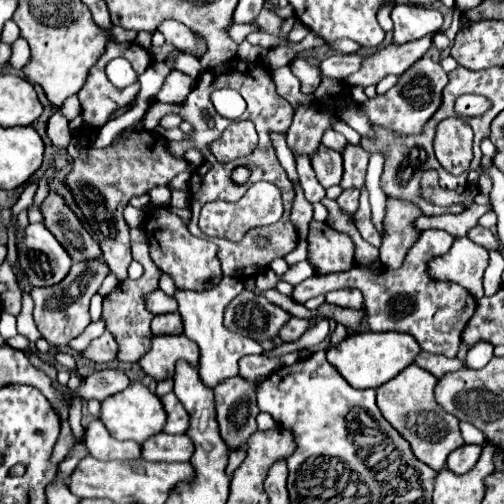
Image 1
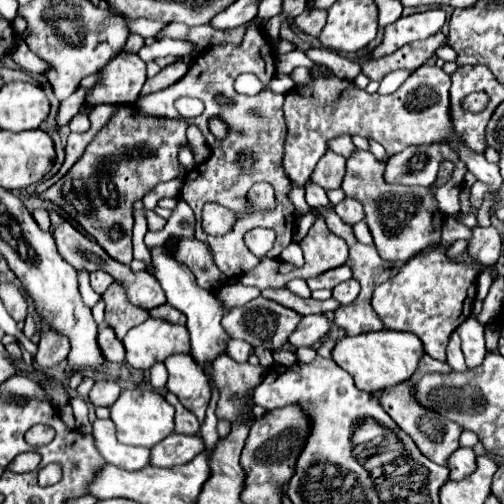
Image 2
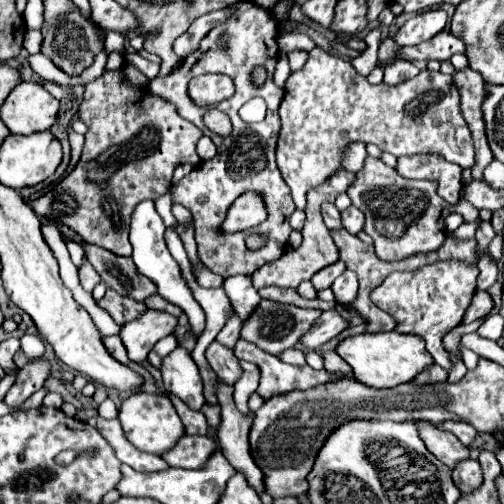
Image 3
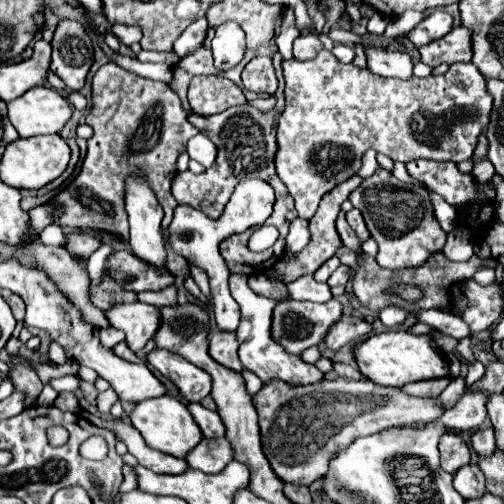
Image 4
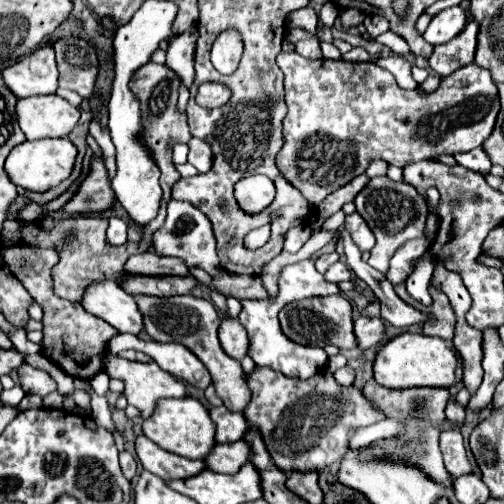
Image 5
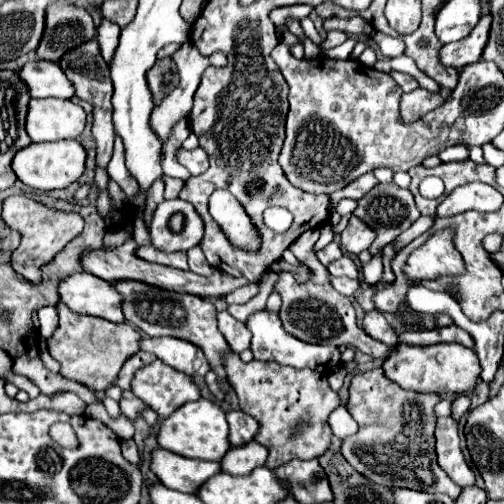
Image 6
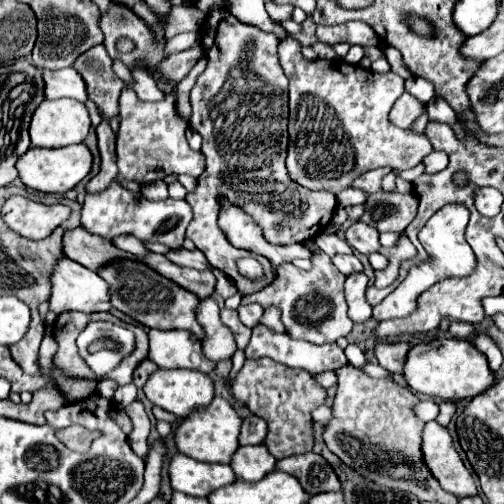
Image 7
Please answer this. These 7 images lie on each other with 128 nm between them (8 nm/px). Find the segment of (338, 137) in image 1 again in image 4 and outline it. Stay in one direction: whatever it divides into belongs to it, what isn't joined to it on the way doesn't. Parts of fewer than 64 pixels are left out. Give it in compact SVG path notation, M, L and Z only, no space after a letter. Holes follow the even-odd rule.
M368 150L368 152L364 154L364 158L362 158L362 168L360 168L358 176L368 178L368 176L372 176L372 174L376 172L376 168L378 168L378 162L376 162L376 152L374 152L374 150Z

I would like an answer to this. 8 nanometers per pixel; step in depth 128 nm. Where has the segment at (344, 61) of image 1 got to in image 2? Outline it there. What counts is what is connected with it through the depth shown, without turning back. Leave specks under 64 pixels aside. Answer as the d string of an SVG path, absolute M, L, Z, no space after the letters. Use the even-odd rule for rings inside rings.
M432 8L426 12L416 12L412 16L402 16L396 22L384 26L384 40L378 48L370 52L370 58L382 58L396 52L414 40L424 40L436 34L446 22L446 12L442 8Z

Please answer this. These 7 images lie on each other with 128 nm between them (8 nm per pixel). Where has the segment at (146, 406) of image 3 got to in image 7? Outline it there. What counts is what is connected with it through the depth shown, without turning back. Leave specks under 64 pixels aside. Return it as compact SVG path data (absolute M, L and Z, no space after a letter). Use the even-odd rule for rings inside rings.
M216 396L208 408L194 412L180 422L180 426L176 428L176 446L182 454L192 456L194 460L230 464L234 452L238 450L240 426L242 426L242 418L236 414L232 404Z

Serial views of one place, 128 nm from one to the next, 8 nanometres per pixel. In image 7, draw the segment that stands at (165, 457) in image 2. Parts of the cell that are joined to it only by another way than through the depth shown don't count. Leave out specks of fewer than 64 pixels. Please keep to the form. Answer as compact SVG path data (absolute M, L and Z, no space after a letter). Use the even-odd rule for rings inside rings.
M262 444L260 446L240 446L230 466L238 478L246 482L258 482L274 470L276 458Z

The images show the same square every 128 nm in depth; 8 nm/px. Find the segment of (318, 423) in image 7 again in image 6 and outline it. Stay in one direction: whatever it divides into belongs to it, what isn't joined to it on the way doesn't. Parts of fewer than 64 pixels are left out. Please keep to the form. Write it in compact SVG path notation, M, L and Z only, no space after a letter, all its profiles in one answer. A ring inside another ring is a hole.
M342 406L342 408L338 408L338 410L334 410L332 414L330 414L330 428L332 428L332 434L336 436L336 438L346 438L346 436L352 436L356 430L358 430L358 426L356 426L356 422L354 422L354 418L348 414L348 410Z

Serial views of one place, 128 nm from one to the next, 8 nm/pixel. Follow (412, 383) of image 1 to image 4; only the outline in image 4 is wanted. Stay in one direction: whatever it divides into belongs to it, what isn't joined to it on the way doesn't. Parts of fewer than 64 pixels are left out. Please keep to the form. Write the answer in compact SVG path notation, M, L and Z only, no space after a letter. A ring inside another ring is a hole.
M444 434L440 438L438 450L440 450L440 466L450 474L454 474L456 470L460 470L470 462L470 450L462 440L462 436L458 434Z

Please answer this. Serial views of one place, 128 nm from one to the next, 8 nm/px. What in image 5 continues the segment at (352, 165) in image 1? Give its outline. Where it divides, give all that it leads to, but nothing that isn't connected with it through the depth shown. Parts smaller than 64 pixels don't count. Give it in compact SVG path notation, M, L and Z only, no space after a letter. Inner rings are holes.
M378 176L368 182L368 186L356 196L354 200L358 214L366 220L370 230L376 236L376 246L370 250L368 264L378 270L388 270L388 260L396 252L400 244L404 244L410 238L424 236L424 222L428 216L428 208L424 198L406 182L392 182L388 176Z

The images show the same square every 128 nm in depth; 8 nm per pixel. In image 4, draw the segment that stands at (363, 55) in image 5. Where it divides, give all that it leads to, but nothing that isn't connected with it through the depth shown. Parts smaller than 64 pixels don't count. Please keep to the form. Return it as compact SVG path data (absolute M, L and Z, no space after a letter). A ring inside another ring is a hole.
M407 10L396 17L395 20L388 23L383 35L387 38L396 38L402 34L406 34L416 27L425 17L424 12Z

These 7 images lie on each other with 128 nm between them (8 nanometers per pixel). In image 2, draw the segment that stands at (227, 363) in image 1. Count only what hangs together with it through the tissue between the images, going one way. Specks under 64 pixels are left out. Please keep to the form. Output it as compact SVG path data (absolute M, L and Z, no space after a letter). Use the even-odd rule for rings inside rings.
M164 246L158 248L150 248L150 256L152 256L152 270L154 270L154 278L160 282L162 290L166 292L166 302L174 308L178 308L182 314L186 314L188 322L186 328L190 332L190 346L192 346L192 356L194 360L202 366L206 362L212 362L218 354L226 352L226 342L228 342L228 334L224 332L220 320L224 316L224 308L222 302L214 296L214 292L204 290L196 284L192 272L188 270L188 266L180 264L174 260L172 252Z

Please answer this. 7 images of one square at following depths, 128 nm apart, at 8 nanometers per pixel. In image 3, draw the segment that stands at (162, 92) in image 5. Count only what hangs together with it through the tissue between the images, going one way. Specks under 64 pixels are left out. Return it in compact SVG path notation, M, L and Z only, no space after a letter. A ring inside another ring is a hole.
M122 68L104 70L100 78L86 84L84 100L80 104L80 120L88 126L88 132L78 166L56 188L32 200L30 206L42 220L68 226L88 244L102 246L118 256L130 256L132 246L128 240L128 224L134 206L144 198L164 196L172 184L172 174L176 166L186 162L194 166L200 164L200 158L196 156L196 142L202 136L202 130L184 120L176 112L176 106L172 106L172 102L160 96L152 96L148 88L132 86L126 80Z

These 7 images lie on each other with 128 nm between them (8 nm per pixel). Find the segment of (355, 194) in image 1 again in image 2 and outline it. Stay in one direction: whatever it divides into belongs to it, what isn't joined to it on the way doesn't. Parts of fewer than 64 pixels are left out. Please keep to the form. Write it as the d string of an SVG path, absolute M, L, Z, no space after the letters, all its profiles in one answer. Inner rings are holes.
M344 198L338 206L334 206L336 214L350 226L354 226L356 222L360 222L364 218L364 210L362 210L362 204L354 198Z

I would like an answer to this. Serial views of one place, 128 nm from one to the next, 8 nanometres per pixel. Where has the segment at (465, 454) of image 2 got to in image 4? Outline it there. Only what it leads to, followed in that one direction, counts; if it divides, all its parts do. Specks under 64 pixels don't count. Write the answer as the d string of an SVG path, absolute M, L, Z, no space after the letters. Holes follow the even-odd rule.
M468 464L464 468L460 468L454 474L454 488L460 492L460 496L464 496L466 500L472 498L480 498L486 494L486 486L484 486L484 474L478 468L478 464Z

